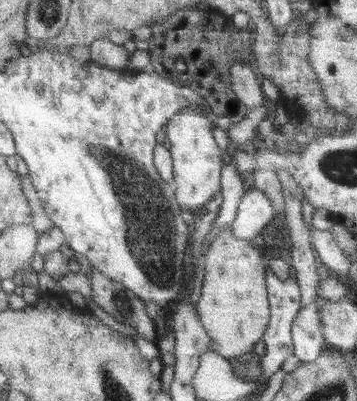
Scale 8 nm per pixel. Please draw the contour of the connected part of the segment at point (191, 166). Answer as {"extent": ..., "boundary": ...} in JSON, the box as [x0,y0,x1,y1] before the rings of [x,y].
{"extent":[168,107,226,216],"boundary":[[[189,107],[170,120],[168,137],[175,159],[176,181],[179,188],[176,191],[177,200],[184,210],[201,216],[208,204],[223,191],[223,170],[226,168],[223,149],[215,134],[216,123],[200,108]]]}

